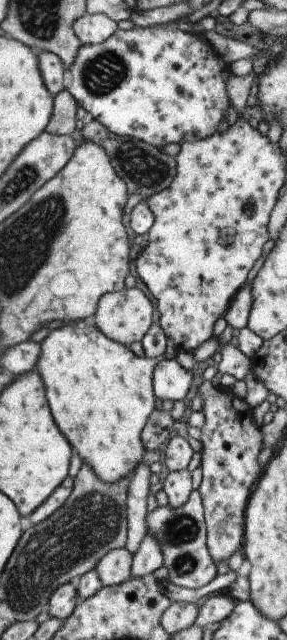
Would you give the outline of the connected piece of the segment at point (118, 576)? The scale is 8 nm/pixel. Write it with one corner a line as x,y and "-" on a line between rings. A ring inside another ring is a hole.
114,548
105,553
93,568
102,587
115,586
131,577
131,553

